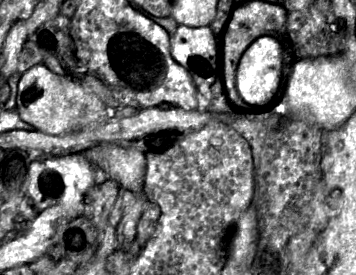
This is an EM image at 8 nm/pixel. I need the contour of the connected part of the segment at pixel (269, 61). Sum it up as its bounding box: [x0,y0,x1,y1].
[237,36,282,104]

